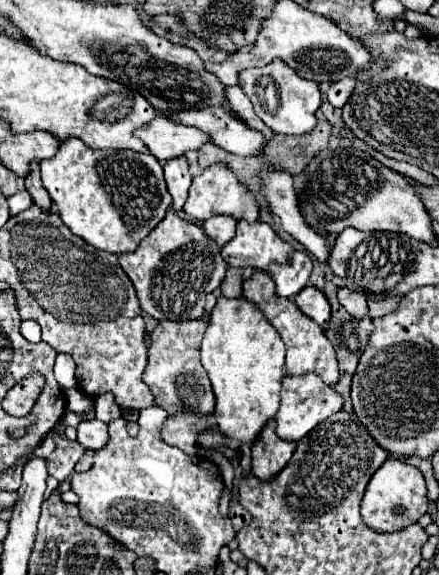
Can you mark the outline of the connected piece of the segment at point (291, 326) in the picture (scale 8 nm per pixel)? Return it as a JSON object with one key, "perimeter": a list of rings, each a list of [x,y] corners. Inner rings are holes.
{"perimeter":[[[254,271],[254,275],[244,281],[242,289],[244,289],[242,295],[248,301],[252,301],[262,311],[262,315],[266,315],[268,323],[272,323],[272,327],[282,337],[282,341],[286,345],[286,375],[316,373],[316,375],[322,377],[322,381],[326,385],[336,385],[338,383],[338,375],[340,375],[338,373],[338,361],[336,361],[334,347],[326,339],[324,331],[312,319],[308,319],[290,299],[278,297],[276,289],[274,289],[274,281],[266,273]]]}

